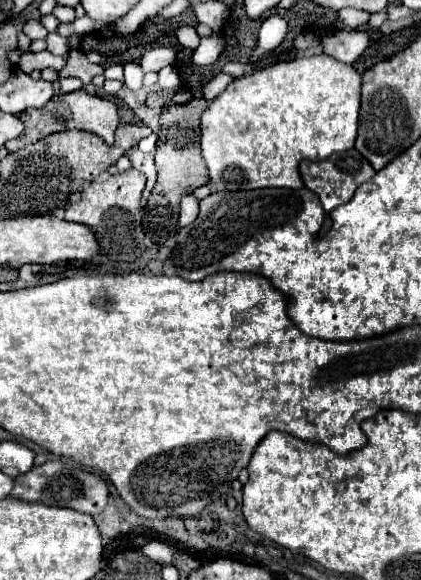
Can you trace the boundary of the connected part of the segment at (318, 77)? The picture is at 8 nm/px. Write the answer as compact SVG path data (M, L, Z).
M316 54L278 62L236 78L202 112L202 156L216 190L302 188L298 164L354 148L362 74L352 64Z

